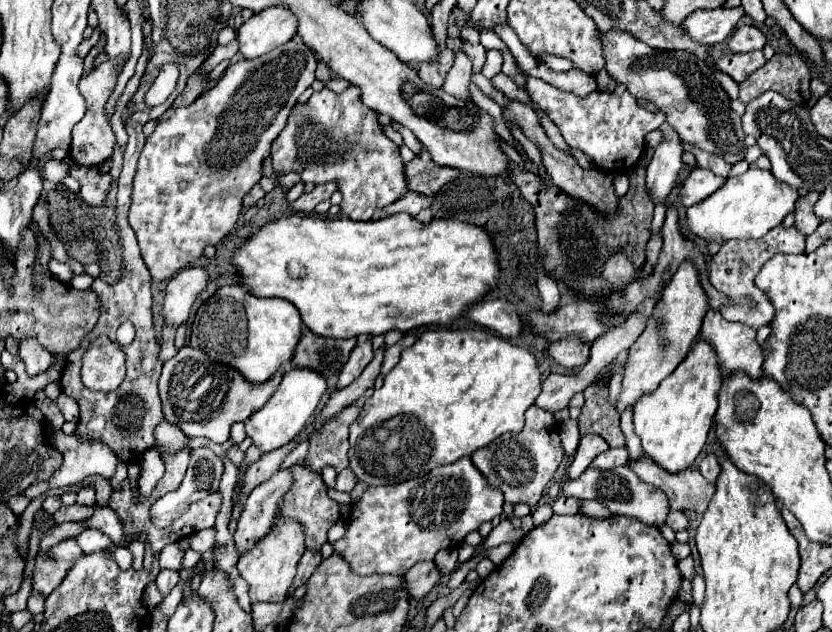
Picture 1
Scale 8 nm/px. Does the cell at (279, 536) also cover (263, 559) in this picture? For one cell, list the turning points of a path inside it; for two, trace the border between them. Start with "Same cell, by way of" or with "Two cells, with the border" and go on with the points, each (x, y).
Same cell, by way of (272, 549)

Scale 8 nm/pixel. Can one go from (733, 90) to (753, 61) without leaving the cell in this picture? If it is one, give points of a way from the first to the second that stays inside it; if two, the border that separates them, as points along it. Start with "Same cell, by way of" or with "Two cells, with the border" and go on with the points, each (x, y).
Two cells, with the border (715, 66), (715, 68), (722, 70), (724, 73), (727, 73), (732, 79), (734, 79), (734, 81), (736, 81), (736, 83), (740, 84)

